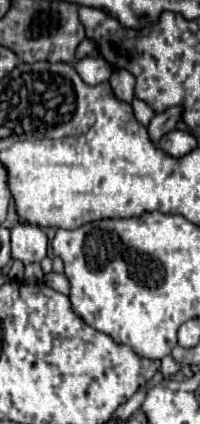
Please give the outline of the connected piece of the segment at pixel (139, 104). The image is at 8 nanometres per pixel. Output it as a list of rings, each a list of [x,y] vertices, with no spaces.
[[[133,99],[133,111],[135,111],[135,117],[143,123],[143,125],[149,125],[149,121],[153,119],[153,115],[155,115],[155,111],[145,103],[145,101],[141,101],[141,99]]]

